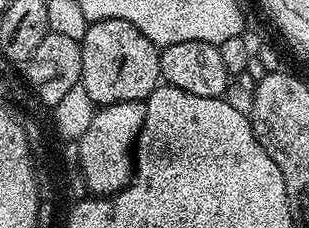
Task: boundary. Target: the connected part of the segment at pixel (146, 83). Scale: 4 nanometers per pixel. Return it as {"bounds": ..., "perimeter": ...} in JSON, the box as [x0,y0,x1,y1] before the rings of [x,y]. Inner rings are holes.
{"bounds":[81,18,161,106],"perimeter":[[[109,18],[88,23],[87,32],[81,41],[81,83],[96,106],[130,100],[146,101],[152,90],[161,84],[159,54],[160,49],[157,45],[149,42],[149,38],[145,38],[145,34],[129,22]]]}

